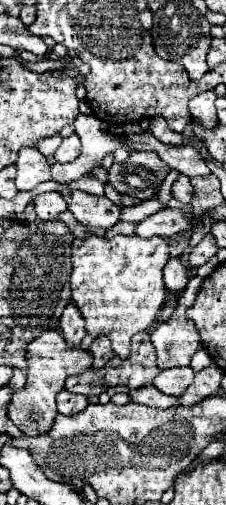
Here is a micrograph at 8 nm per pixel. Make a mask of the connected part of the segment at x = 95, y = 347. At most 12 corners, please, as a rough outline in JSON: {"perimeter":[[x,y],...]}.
{"perimeter":[[107,337],[95,339],[89,353],[95,369],[115,355]]}

